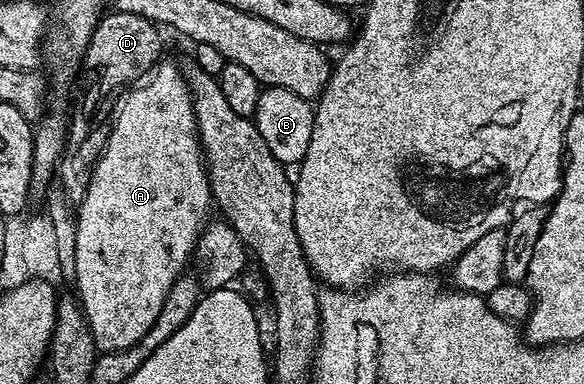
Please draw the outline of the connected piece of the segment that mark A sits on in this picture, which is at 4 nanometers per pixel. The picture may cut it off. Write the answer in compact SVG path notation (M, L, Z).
M158 64L152 76L144 83L138 84L132 92L120 102L119 108L116 110L105 150L101 152L101 158L97 160L97 165L89 180L87 195L79 202L78 209L81 210L77 213L77 234L73 237L73 273L77 276L75 293L81 302L81 310L85 312L85 317L89 320L91 335L101 353L123 351L127 347L139 343L139 339L143 339L143 335L147 335L147 331L151 331L151 323L155 323L155 319L159 319L159 311L163 308L163 299L167 299L167 291L176 283L177 278L186 272L185 263L197 248L197 238L200 237L202 229L207 224L207 218L210 216L210 214L208 215L209 205L211 209L214 204L213 192L209 186L209 170L205 168L201 141L197 137L193 98L189 95L189 88L185 86L185 80L181 78L180 68L176 64Z

